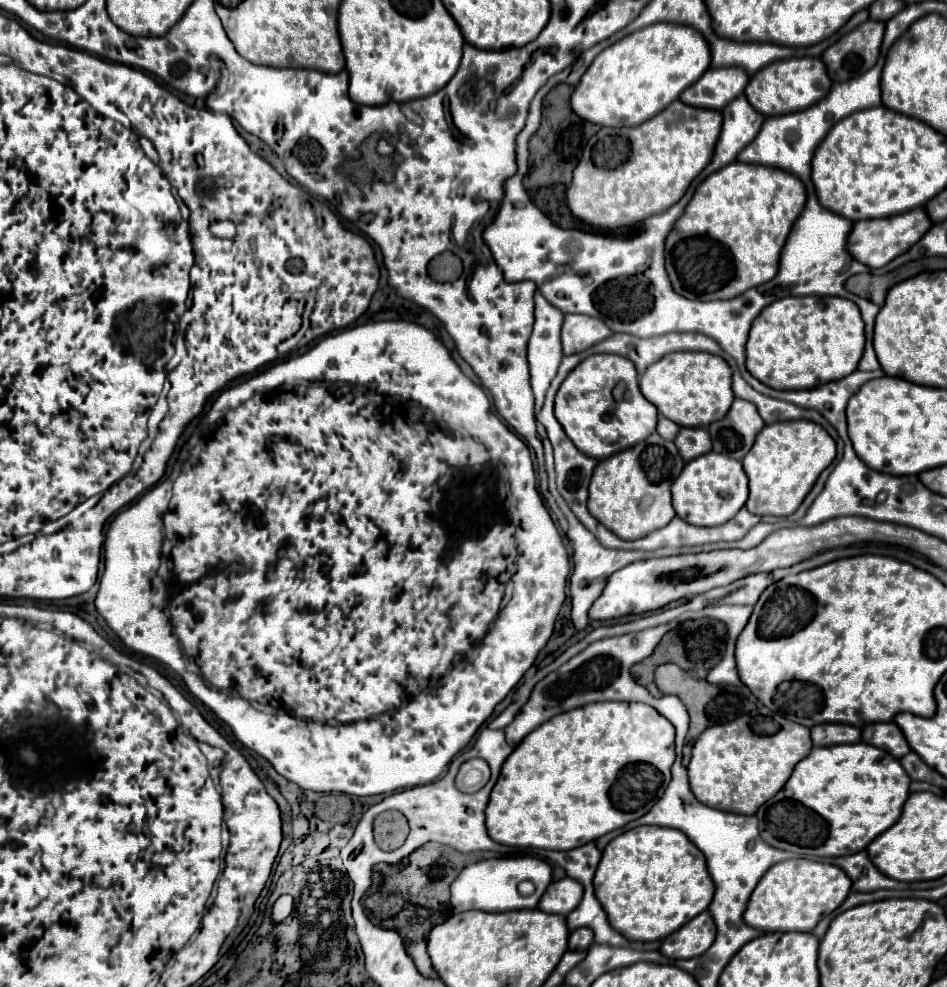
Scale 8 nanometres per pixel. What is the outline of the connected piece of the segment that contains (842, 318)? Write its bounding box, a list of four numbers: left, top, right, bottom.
[746,296,864,390]

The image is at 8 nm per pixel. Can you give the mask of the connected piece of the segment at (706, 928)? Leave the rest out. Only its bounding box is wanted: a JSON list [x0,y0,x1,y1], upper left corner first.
[660,912,716,958]

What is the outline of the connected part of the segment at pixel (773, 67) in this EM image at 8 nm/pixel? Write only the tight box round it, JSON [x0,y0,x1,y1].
[744,58,830,116]

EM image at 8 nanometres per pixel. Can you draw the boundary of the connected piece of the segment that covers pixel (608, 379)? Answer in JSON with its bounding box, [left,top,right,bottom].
[554,354,658,460]

